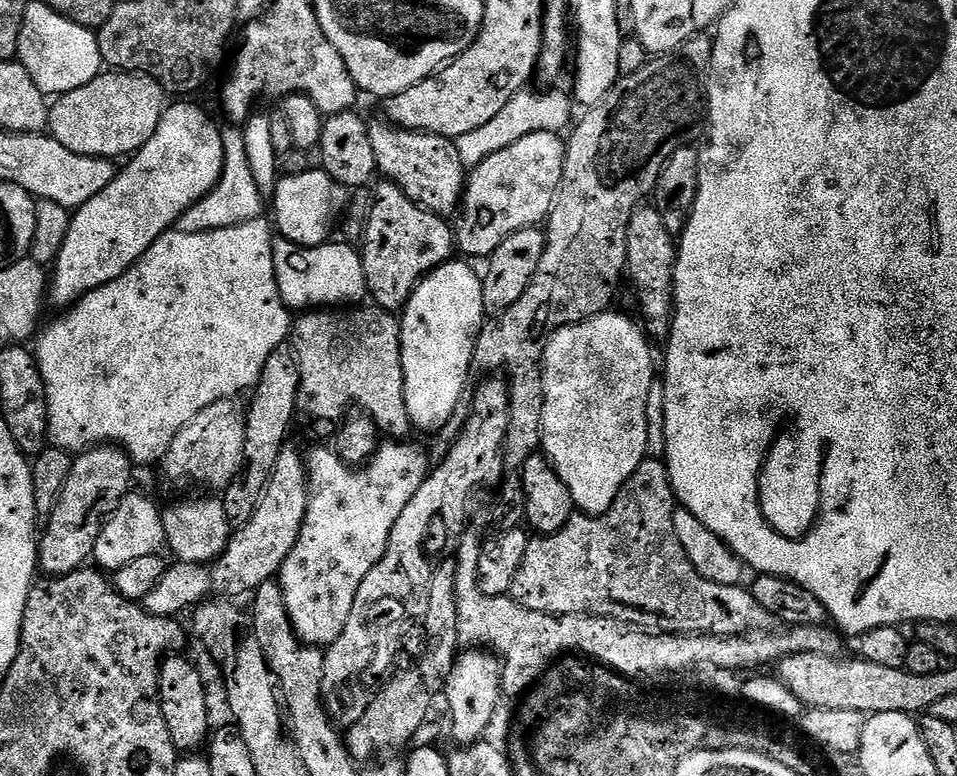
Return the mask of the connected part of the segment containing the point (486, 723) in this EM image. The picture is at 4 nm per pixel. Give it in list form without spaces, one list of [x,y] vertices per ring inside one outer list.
[[[469,649],[457,657],[451,671],[446,675],[443,695],[448,700],[450,732],[457,745],[467,746],[479,743],[483,739],[482,734],[489,728],[498,704],[500,700],[502,701],[501,671],[501,661],[493,653],[481,649]]]

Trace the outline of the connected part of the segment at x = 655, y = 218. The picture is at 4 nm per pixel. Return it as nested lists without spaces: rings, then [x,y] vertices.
[[[641,206],[633,212],[626,234],[627,279],[632,279],[640,312],[644,315],[643,327],[653,341],[667,341],[672,333],[672,313],[674,311],[674,270],[676,269],[677,241],[666,230],[664,214],[655,206]]]

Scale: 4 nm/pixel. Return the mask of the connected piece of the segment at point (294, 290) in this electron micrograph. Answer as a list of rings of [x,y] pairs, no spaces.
[[[281,236],[273,239],[275,278],[280,297],[290,310],[298,312],[313,308],[354,306],[367,299],[368,283],[361,253],[346,244],[336,243],[303,248]]]

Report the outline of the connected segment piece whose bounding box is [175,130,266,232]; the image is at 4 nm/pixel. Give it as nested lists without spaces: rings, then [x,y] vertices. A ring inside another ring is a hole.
[[[230,130],[224,132],[224,170],[222,178],[216,183],[216,189],[209,196],[192,205],[190,210],[186,210],[175,222],[175,227],[181,232],[209,232],[219,228],[229,228],[238,226],[242,222],[261,219],[266,212],[266,199],[259,193],[258,185],[254,182],[253,171],[250,170],[249,159],[246,158],[246,142],[243,131]]]

